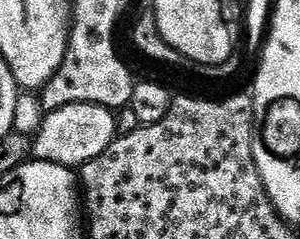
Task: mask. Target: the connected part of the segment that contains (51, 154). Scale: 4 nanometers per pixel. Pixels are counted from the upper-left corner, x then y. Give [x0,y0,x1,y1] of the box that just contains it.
[32,104,120,169]

